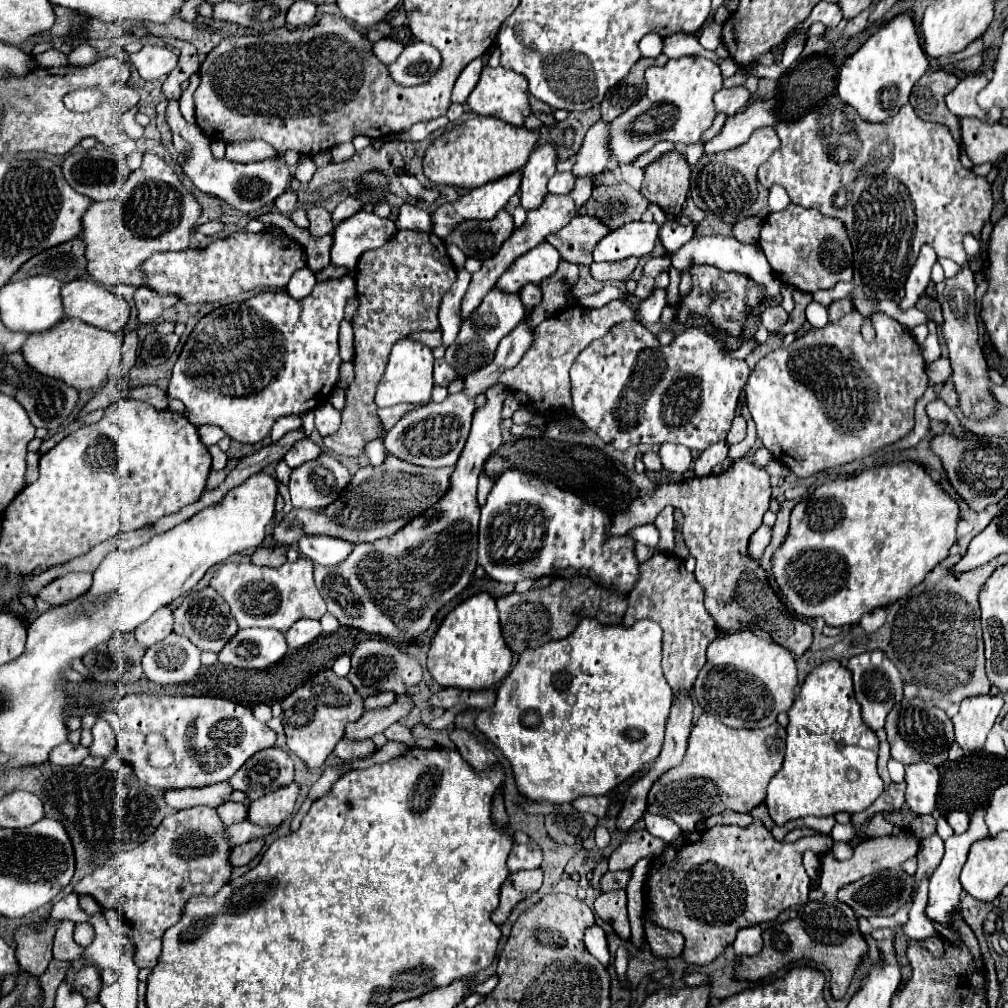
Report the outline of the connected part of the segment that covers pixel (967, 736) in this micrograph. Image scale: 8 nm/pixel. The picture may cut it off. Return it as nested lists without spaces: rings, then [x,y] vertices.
[[[972,696],[960,702],[958,714],[952,718],[956,742],[964,750],[984,748],[986,736],[994,726],[998,712],[1002,710],[1000,696]]]

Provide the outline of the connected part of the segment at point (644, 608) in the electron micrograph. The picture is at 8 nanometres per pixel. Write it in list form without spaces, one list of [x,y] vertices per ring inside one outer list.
[[[654,552],[652,558],[640,564],[640,574],[634,588],[628,594],[628,610],[624,614],[624,626],[632,626],[636,620],[650,618],[660,624],[662,636],[662,668],[666,682],[674,692],[692,690],[696,674],[706,662],[706,648],[716,638],[716,622],[704,608],[704,590],[696,582],[694,574],[686,572],[684,562],[666,552]]]

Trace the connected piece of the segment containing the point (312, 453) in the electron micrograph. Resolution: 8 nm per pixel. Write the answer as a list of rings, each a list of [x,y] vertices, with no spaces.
[[[300,440],[300,442],[296,442],[296,444],[286,452],[283,460],[288,464],[288,468],[294,470],[294,468],[298,468],[298,466],[302,466],[302,464],[318,458],[320,454],[322,454],[322,450],[320,450],[320,446],[318,446],[316,442],[312,442],[312,440]]]

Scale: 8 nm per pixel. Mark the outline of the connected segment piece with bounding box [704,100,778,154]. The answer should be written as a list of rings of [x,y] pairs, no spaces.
[[[756,100],[744,112],[728,118],[722,132],[704,144],[704,152],[714,154],[714,152],[724,152],[724,150],[736,148],[736,146],[744,144],[756,128],[774,126],[776,122],[778,122],[776,100],[766,100],[766,102]]]

